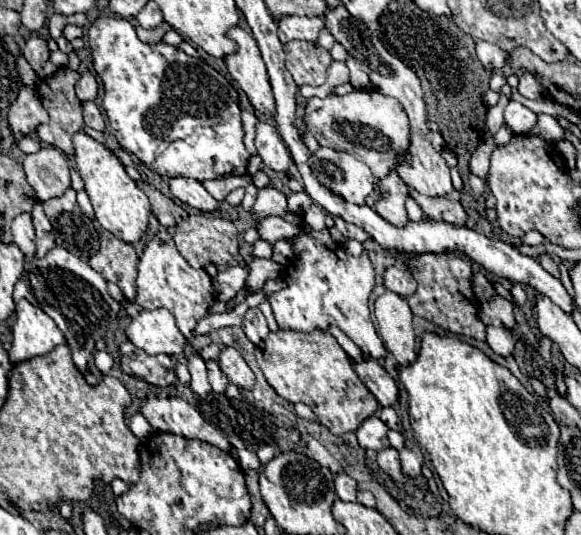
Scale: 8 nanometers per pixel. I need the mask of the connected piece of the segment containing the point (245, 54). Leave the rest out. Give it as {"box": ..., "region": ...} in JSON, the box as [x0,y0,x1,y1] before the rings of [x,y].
{"box":[224,27,276,113],"region":[[[234,27],[228,31],[230,39],[238,43],[238,53],[228,55],[224,59],[228,73],[248,95],[250,103],[260,113],[274,113],[276,103],[272,97],[272,87],[268,81],[266,65],[260,55],[260,49],[252,35],[248,35],[242,27]]]}

